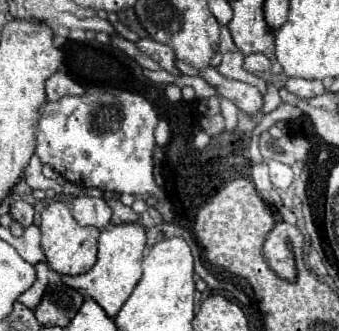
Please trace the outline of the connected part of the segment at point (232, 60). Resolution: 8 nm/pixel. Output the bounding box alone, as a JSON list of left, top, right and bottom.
[217,25,267,93]

